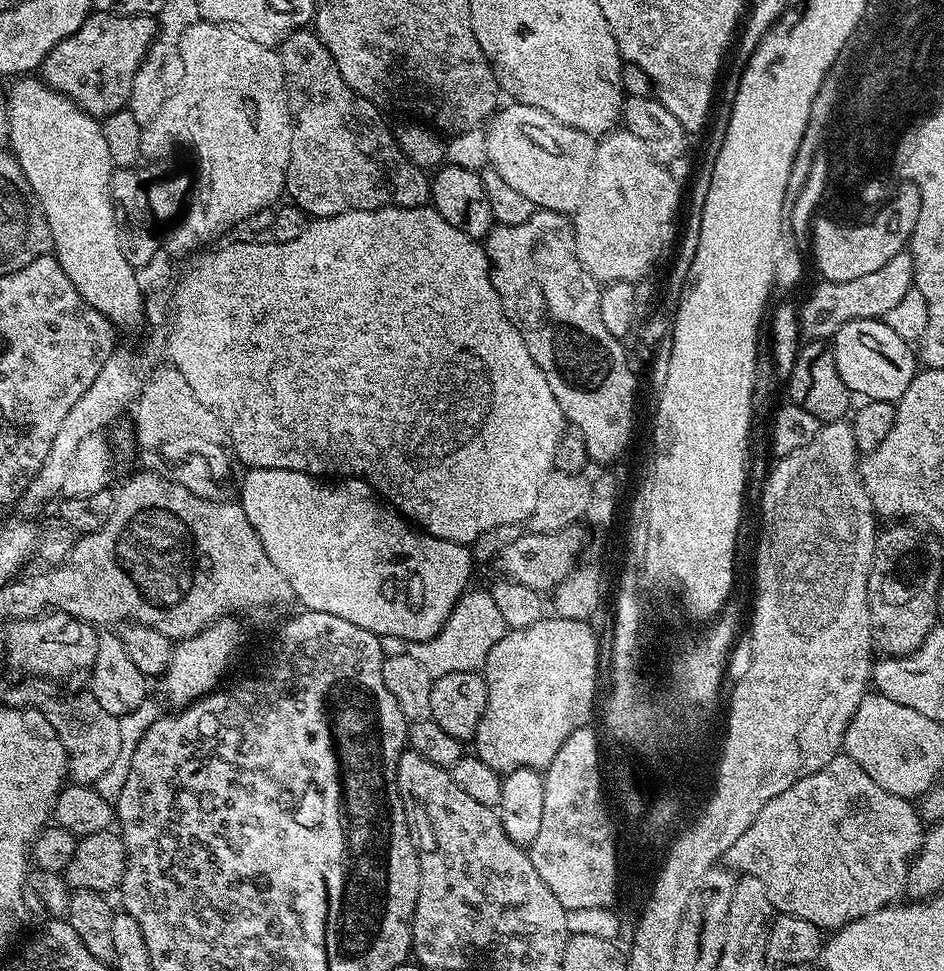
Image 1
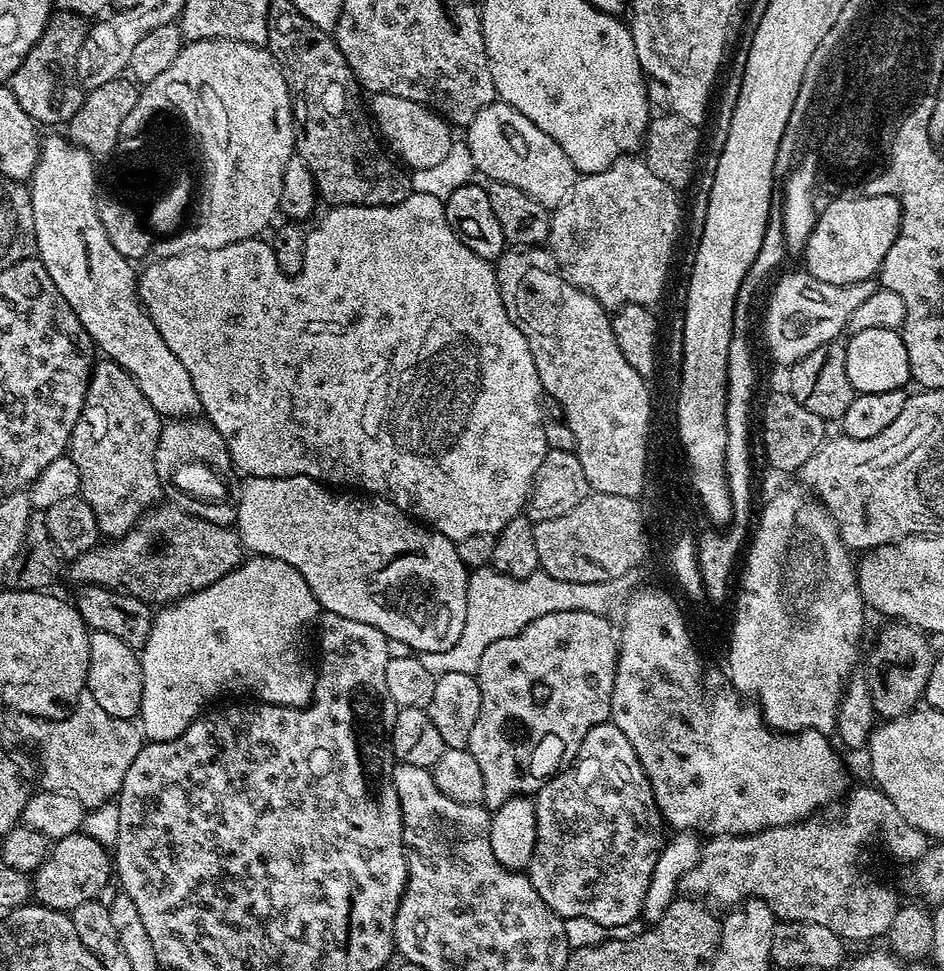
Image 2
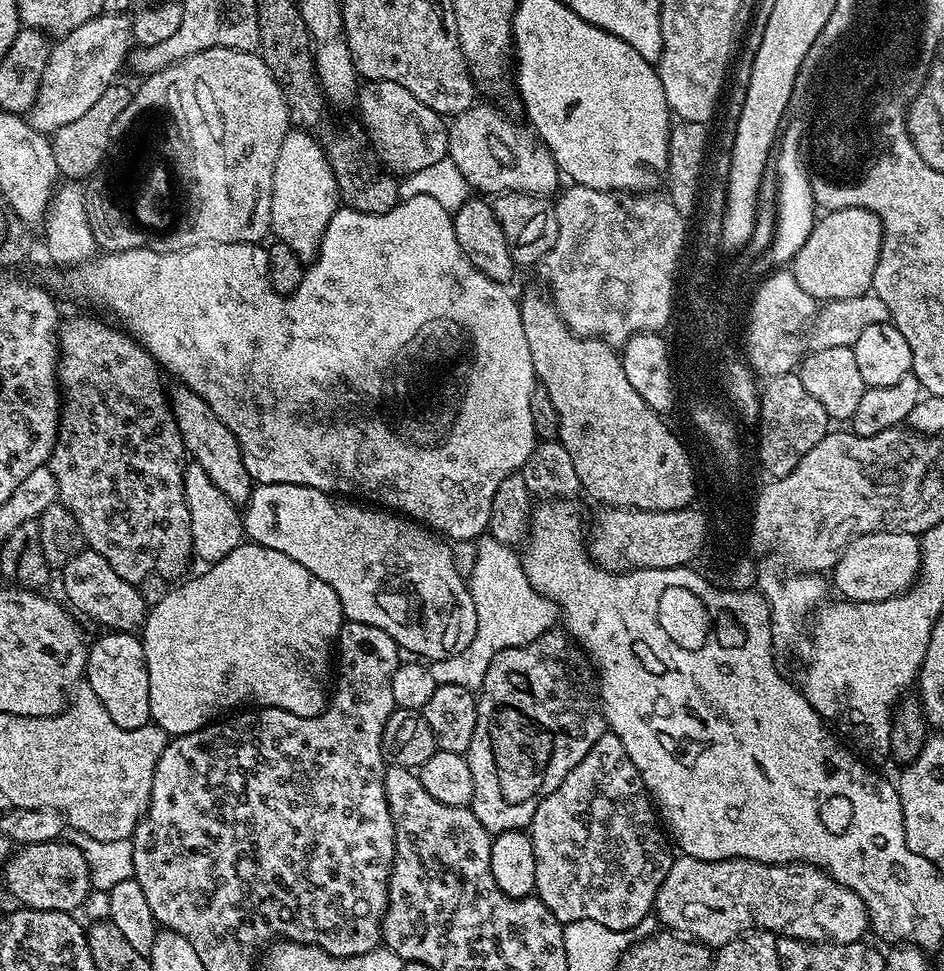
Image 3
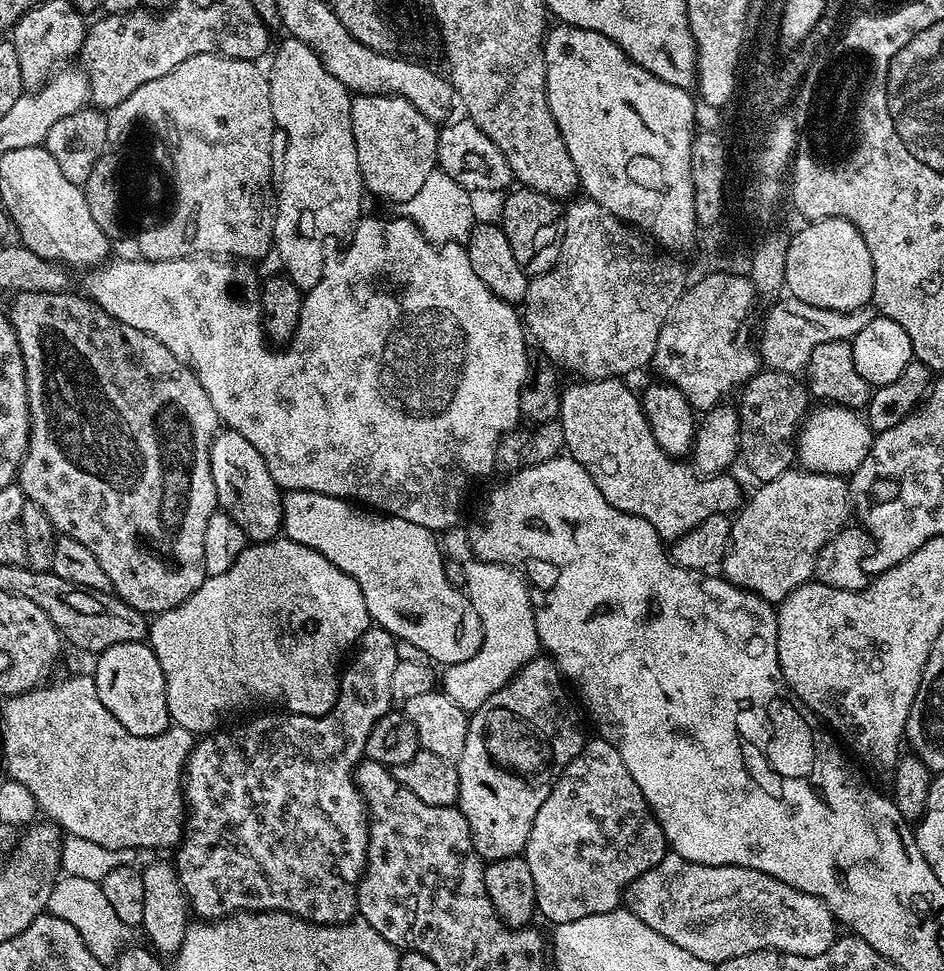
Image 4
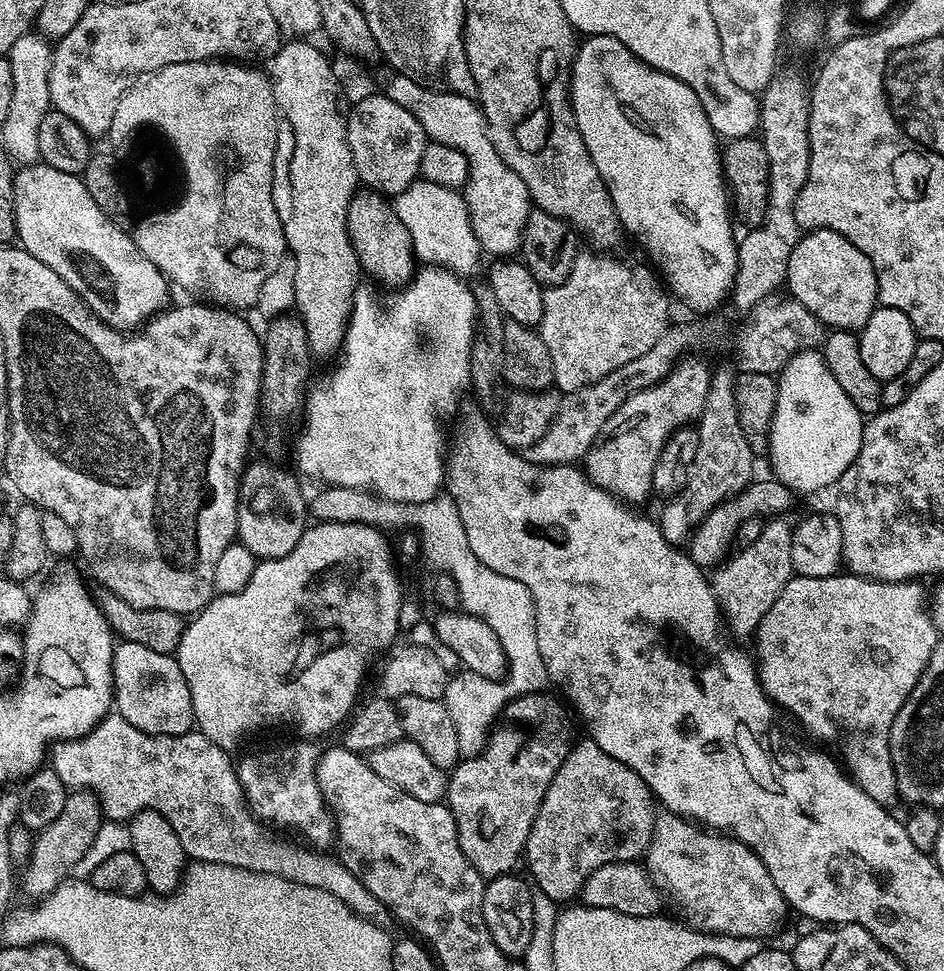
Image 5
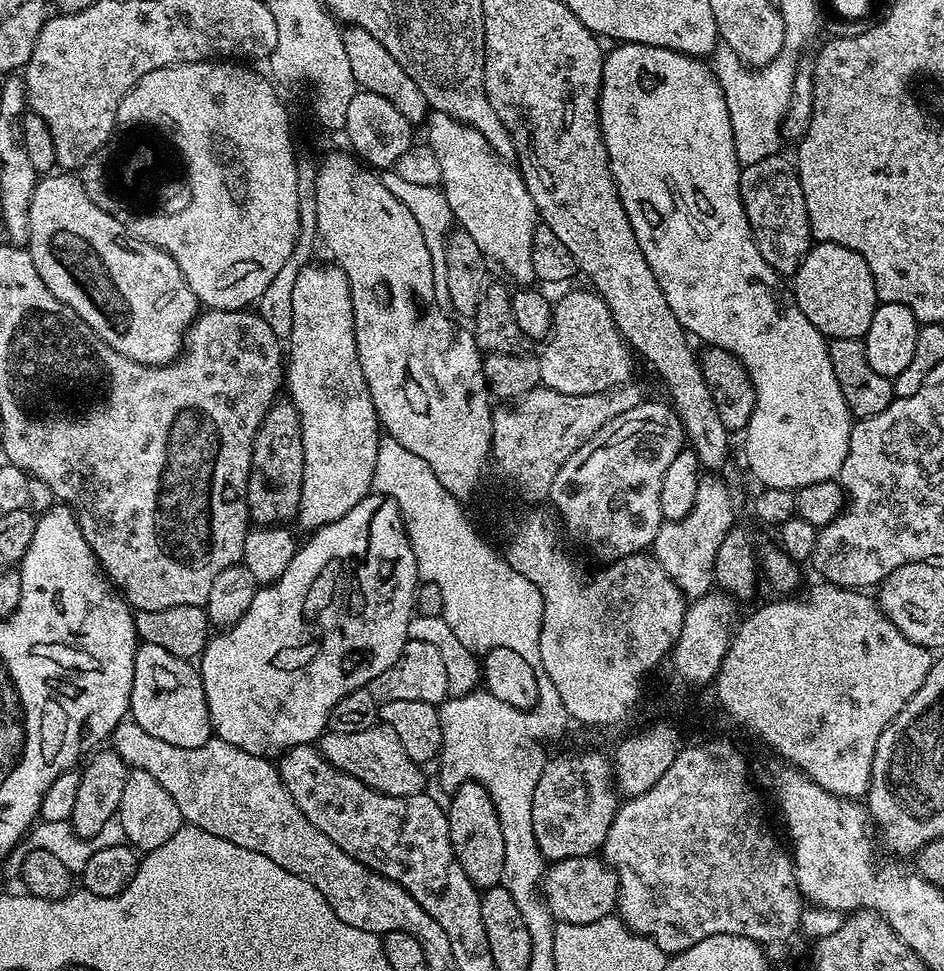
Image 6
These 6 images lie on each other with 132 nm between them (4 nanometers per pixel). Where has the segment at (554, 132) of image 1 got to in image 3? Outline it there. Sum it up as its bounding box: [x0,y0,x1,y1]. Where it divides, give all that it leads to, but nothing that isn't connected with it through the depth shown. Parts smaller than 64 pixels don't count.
[447,102,562,198]

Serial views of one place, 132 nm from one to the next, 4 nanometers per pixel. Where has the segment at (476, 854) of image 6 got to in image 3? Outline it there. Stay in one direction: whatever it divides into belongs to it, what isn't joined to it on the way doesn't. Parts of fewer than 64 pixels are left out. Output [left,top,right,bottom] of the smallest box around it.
[466,627,606,834]

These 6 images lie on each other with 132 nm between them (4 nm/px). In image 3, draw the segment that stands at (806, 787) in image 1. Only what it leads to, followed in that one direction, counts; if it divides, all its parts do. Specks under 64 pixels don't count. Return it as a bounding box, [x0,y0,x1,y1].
[654,855,869,950]

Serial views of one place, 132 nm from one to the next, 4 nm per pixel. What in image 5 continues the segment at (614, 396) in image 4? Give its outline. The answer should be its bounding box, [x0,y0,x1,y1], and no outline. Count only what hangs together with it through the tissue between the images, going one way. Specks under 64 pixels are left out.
[686,479,794,570]

